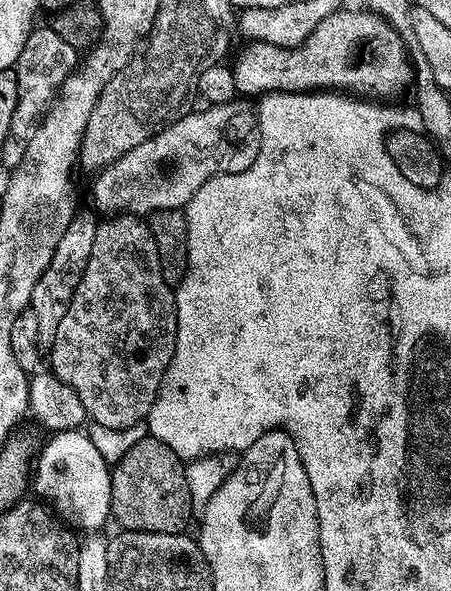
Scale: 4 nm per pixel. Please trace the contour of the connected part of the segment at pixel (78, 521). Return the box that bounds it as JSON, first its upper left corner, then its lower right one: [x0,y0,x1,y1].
[31,430,111,532]

